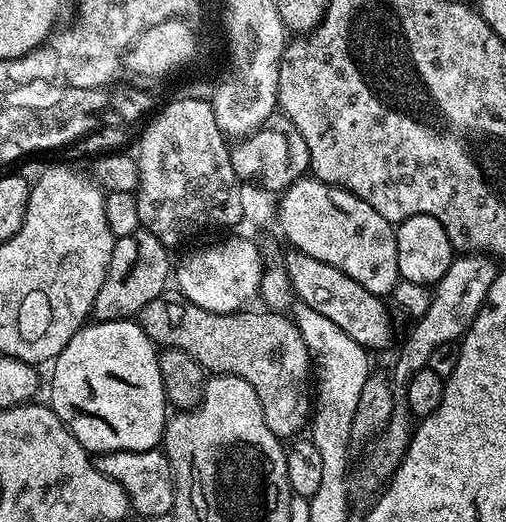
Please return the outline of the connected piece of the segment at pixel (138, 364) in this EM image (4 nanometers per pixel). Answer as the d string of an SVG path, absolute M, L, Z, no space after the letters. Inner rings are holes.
M128 319L89 321L52 360L53 380L49 383L48 406L63 425L90 453L107 451L151 451L165 438L167 400L163 377L159 377L159 351L140 322Z

